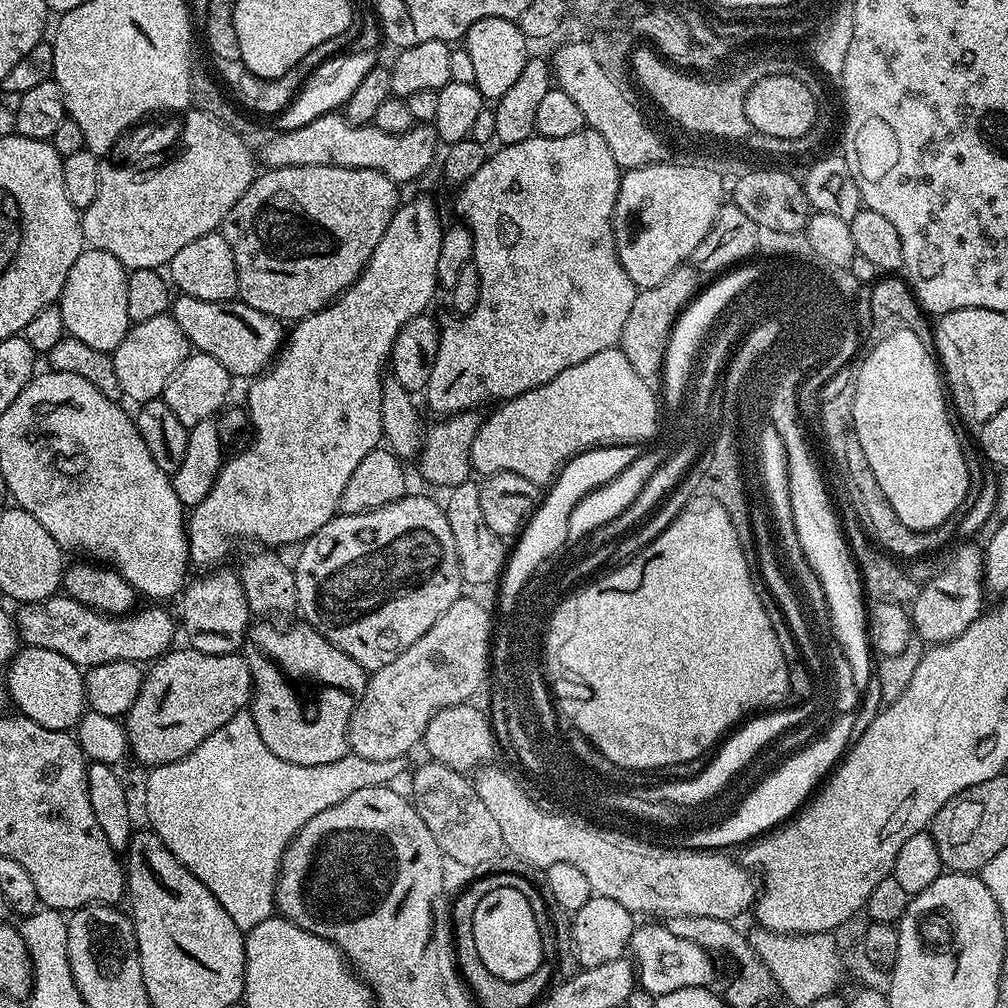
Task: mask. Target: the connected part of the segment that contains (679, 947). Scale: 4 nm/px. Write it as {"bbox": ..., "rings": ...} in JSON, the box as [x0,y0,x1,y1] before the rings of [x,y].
{"bbox":[630,922,716,998],"rings":[[[644,922],[632,933],[630,945],[630,959],[636,969],[636,979],[641,989],[649,992],[649,997],[655,998],[662,994],[670,994],[670,990],[682,990],[683,988],[702,988],[711,985],[712,975],[716,968],[712,965],[713,957],[702,946],[690,942],[686,938],[677,938],[670,934],[667,926],[660,922]]]}

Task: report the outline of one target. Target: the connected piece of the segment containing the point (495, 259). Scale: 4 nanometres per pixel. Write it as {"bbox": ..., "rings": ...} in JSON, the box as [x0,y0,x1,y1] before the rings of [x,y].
{"bbox":[426,127,638,418],"rings":[[[585,127],[584,131],[569,134],[567,138],[533,135],[525,141],[503,145],[497,149],[496,153],[493,151],[487,157],[478,172],[458,188],[460,197],[456,200],[456,208],[460,211],[459,219],[468,225],[472,234],[472,263],[478,270],[480,297],[478,306],[474,306],[472,312],[465,312],[456,318],[453,324],[445,323],[441,327],[438,358],[434,358],[434,370],[430,373],[430,382],[426,389],[428,408],[436,418],[457,416],[459,412],[476,410],[481,407],[479,404],[491,405],[493,402],[513,400],[516,396],[526,394],[526,390],[534,390],[550,382],[550,378],[558,378],[562,370],[570,370],[570,366],[578,366],[578,362],[586,362],[586,358],[594,358],[594,354],[602,350],[617,347],[622,338],[622,325],[626,323],[638,291],[636,284],[630,282],[630,274],[626,274],[622,266],[618,251],[618,235],[616,236],[615,230],[612,229],[622,169],[618,162],[614,162],[614,154],[610,154],[606,138],[602,138],[602,134],[598,134],[593,128]]]}

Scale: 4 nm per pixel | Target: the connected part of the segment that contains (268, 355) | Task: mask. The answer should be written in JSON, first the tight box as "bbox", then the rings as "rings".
{"bbox":[170,294,286,378],"rings":[[[183,294],[177,297],[177,300],[175,297],[171,301],[170,315],[174,322],[178,322],[178,330],[182,330],[182,334],[195,351],[210,354],[210,358],[222,362],[222,366],[226,366],[232,377],[255,378],[276,359],[276,353],[280,351],[286,339],[286,328],[270,314],[254,310],[254,306],[245,304],[239,298],[210,302]]]}

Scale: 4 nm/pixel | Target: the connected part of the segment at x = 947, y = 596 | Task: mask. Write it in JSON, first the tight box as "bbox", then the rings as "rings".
{"bbox":[910,544,985,646],"rings":[[[964,544],[953,554],[952,561],[928,585],[925,583],[921,587],[916,600],[911,603],[910,615],[915,635],[928,646],[958,638],[958,634],[962,634],[962,630],[966,630],[966,626],[970,626],[970,622],[977,620],[985,611],[984,596],[984,553],[979,547]]]}

